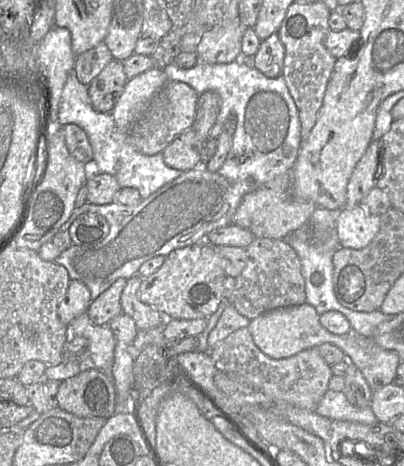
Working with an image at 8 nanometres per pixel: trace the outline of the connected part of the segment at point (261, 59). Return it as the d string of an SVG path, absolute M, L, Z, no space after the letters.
M277 33L261 41L258 51L250 63L268 78L282 75L284 68L285 48Z

